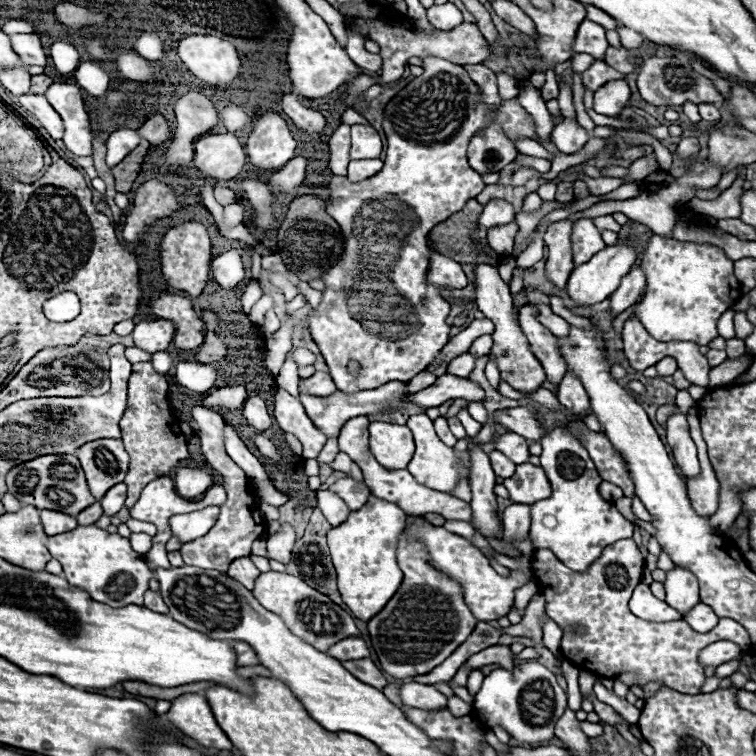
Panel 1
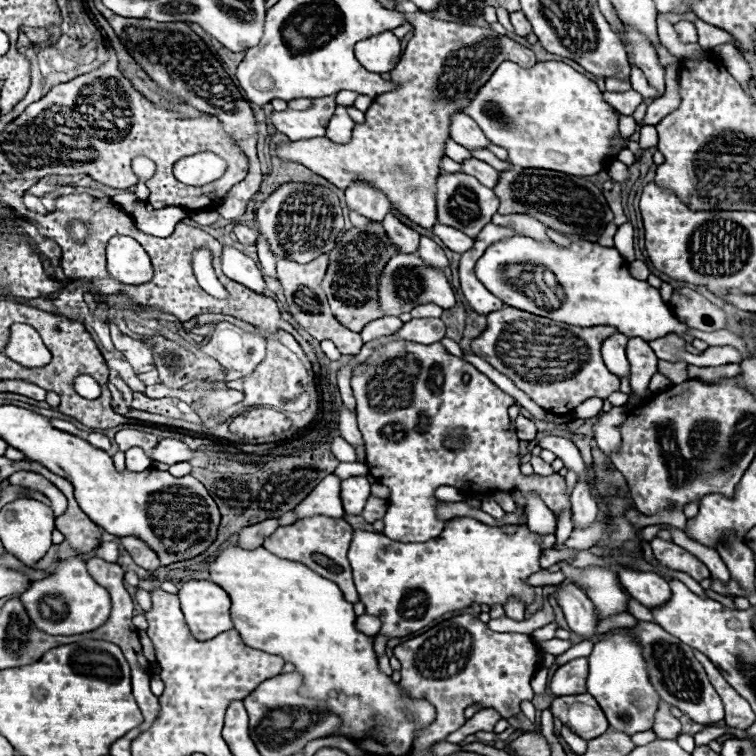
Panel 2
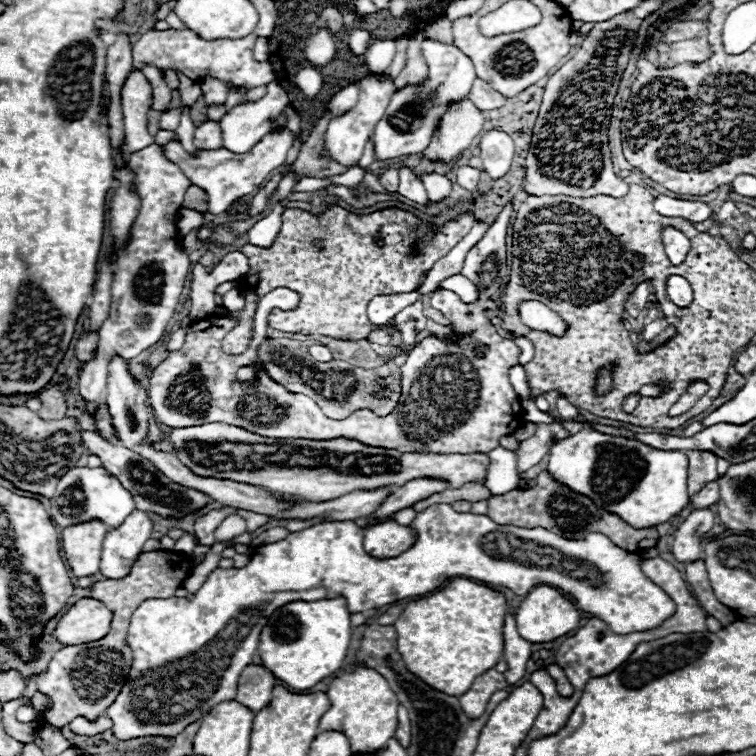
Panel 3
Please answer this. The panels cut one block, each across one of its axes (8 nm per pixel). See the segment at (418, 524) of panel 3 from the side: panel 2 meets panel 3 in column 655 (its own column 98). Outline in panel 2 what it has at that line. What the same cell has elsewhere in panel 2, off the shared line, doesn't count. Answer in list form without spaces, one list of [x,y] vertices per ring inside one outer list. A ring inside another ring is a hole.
[[[62,558],[56,564],[56,570],[44,578],[30,584],[26,592],[20,594],[20,600],[26,606],[26,612],[34,626],[52,634],[52,636],[72,636],[84,634],[100,628],[110,618],[110,594],[104,586],[94,582],[86,570],[86,560],[80,558]]]

